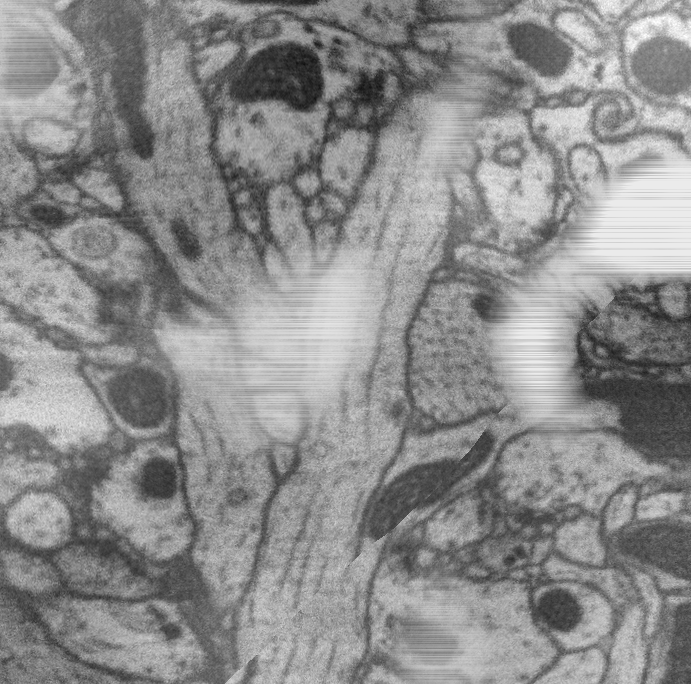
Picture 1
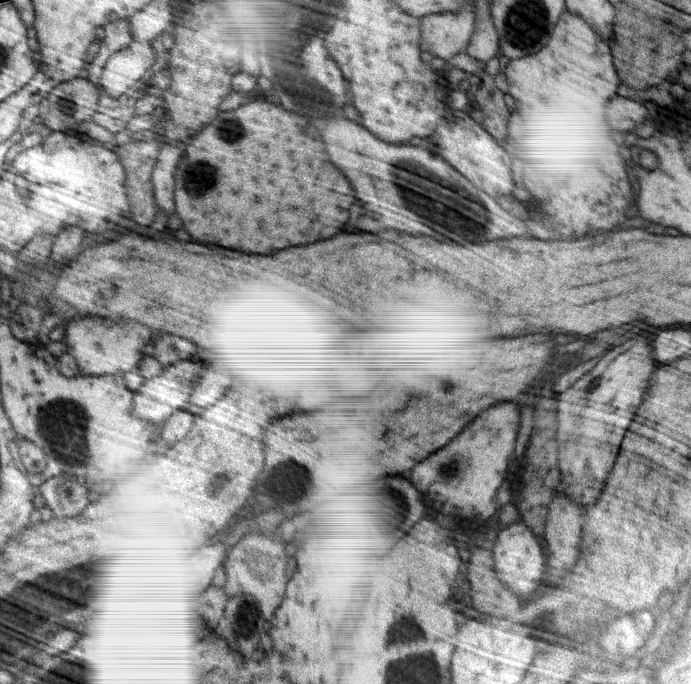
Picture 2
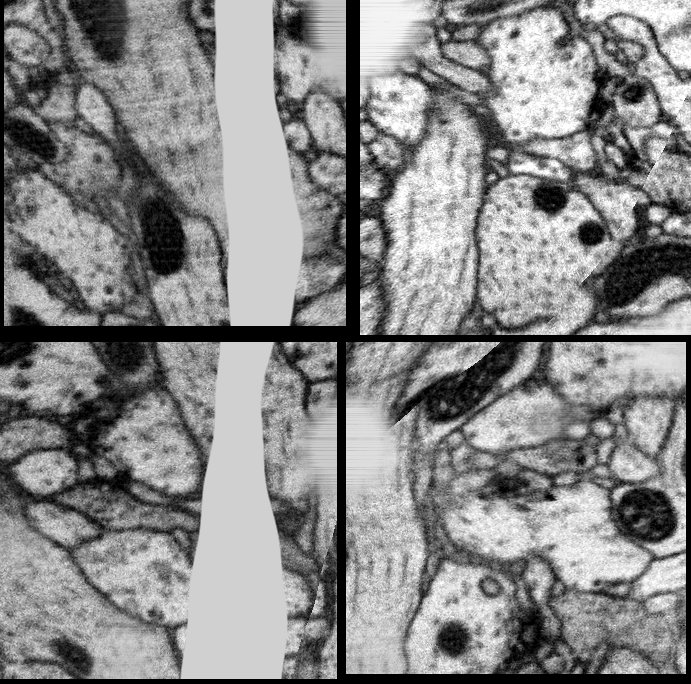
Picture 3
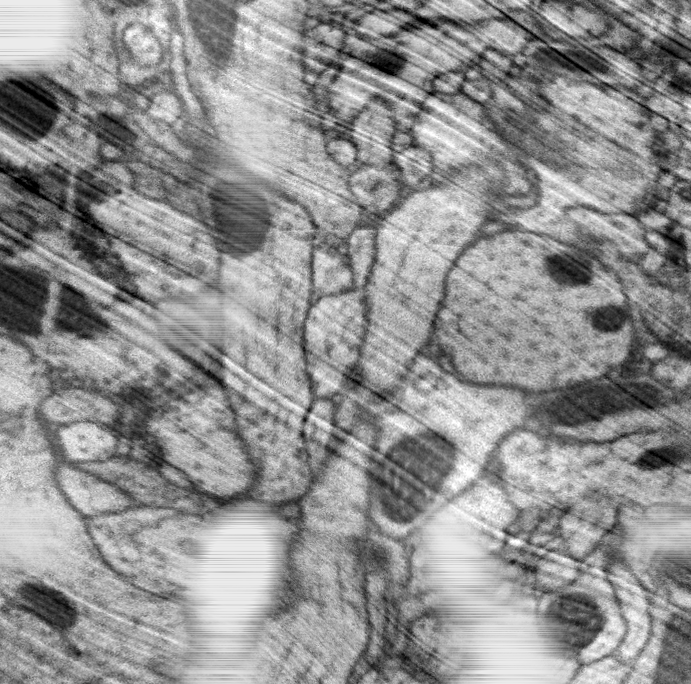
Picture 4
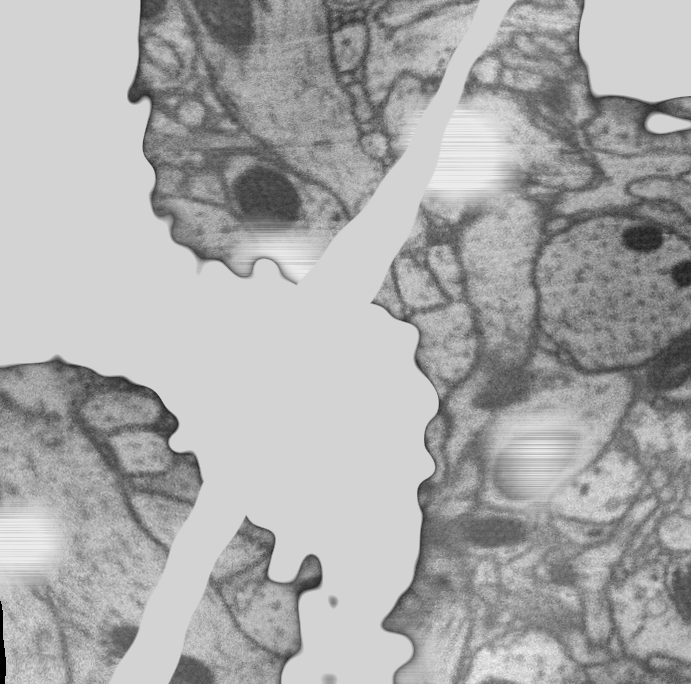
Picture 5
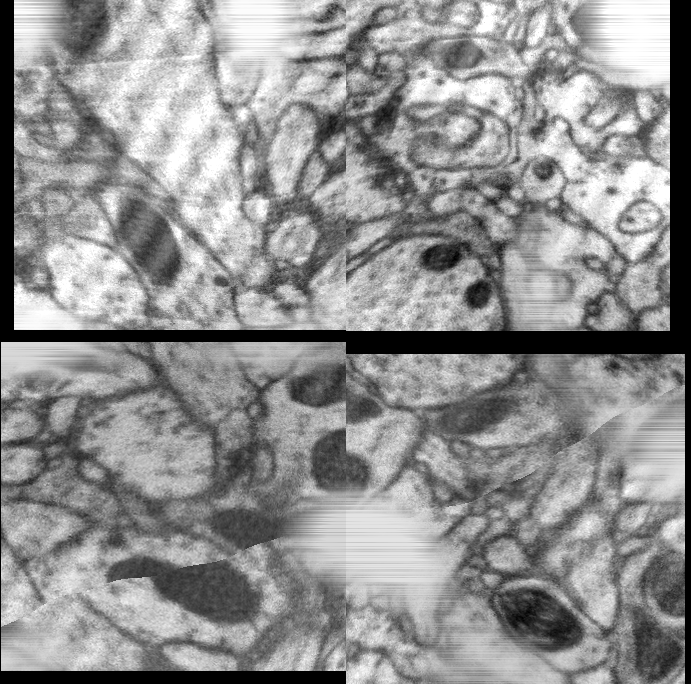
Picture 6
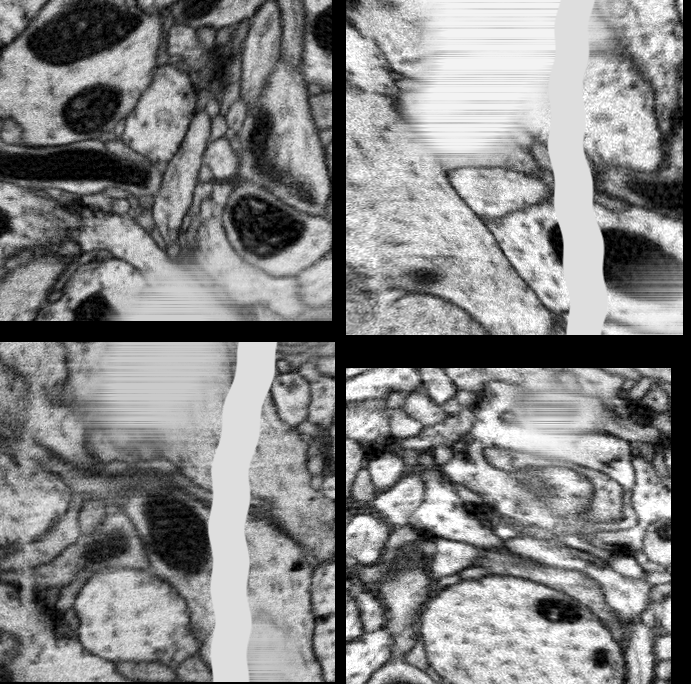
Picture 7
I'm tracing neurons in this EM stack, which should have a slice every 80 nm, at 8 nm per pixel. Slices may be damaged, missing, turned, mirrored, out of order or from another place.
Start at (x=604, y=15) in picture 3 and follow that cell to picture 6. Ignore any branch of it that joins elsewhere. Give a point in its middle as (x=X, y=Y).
(x=573, y=100)

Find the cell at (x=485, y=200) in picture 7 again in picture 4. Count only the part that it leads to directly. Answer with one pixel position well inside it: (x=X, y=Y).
(x=92, y=496)

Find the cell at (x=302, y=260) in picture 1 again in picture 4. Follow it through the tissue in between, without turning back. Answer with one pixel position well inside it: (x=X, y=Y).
(x=374, y=130)

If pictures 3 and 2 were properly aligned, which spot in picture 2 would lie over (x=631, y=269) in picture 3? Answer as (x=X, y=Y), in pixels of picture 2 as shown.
(x=303, y=96)

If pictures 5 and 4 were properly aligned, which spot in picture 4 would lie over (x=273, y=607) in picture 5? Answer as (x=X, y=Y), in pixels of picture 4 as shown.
(x=156, y=553)

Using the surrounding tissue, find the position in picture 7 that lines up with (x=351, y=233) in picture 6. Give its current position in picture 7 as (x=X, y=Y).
(x=447, y=546)

